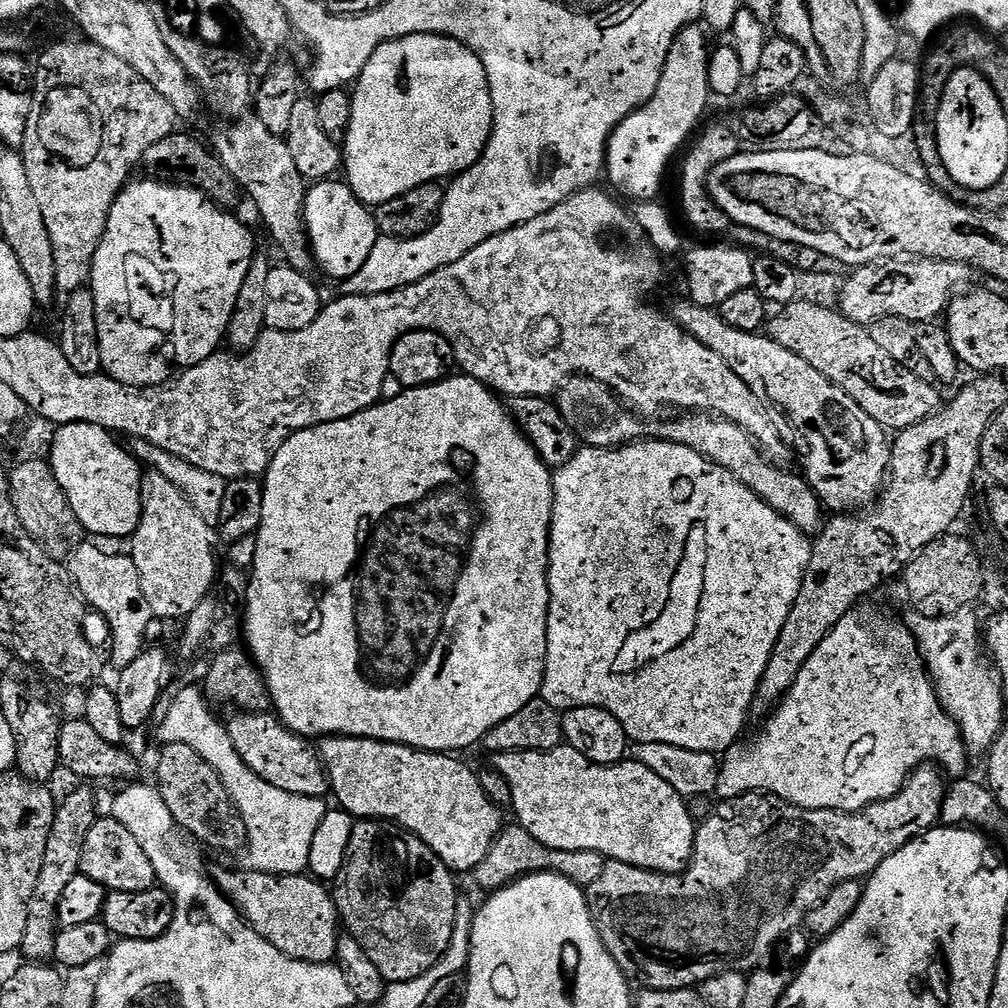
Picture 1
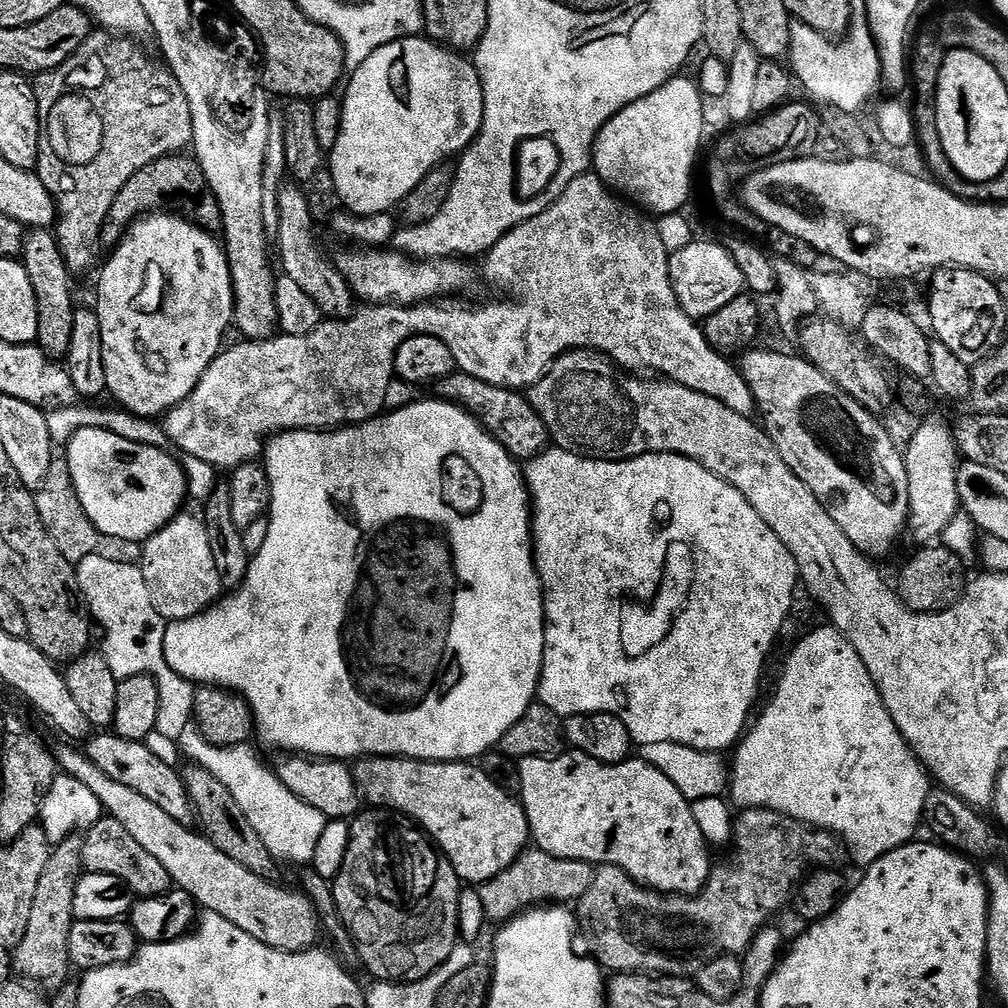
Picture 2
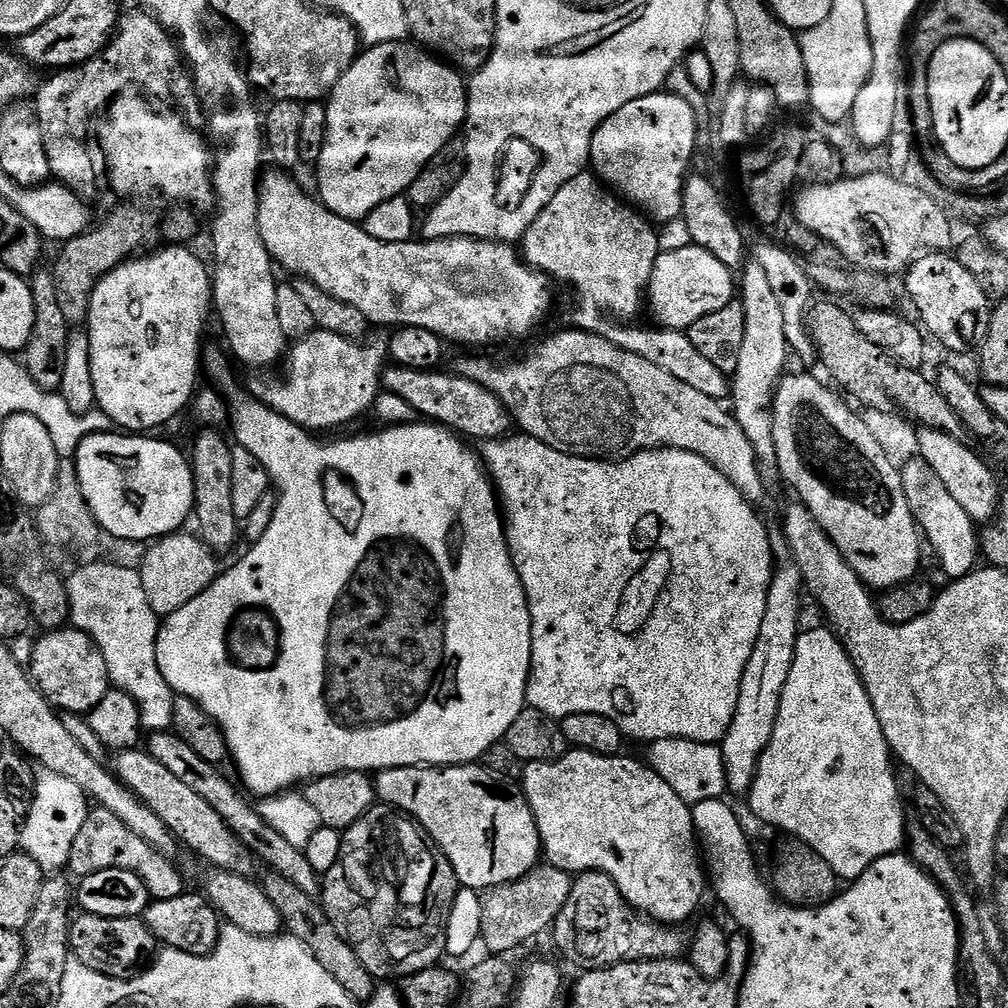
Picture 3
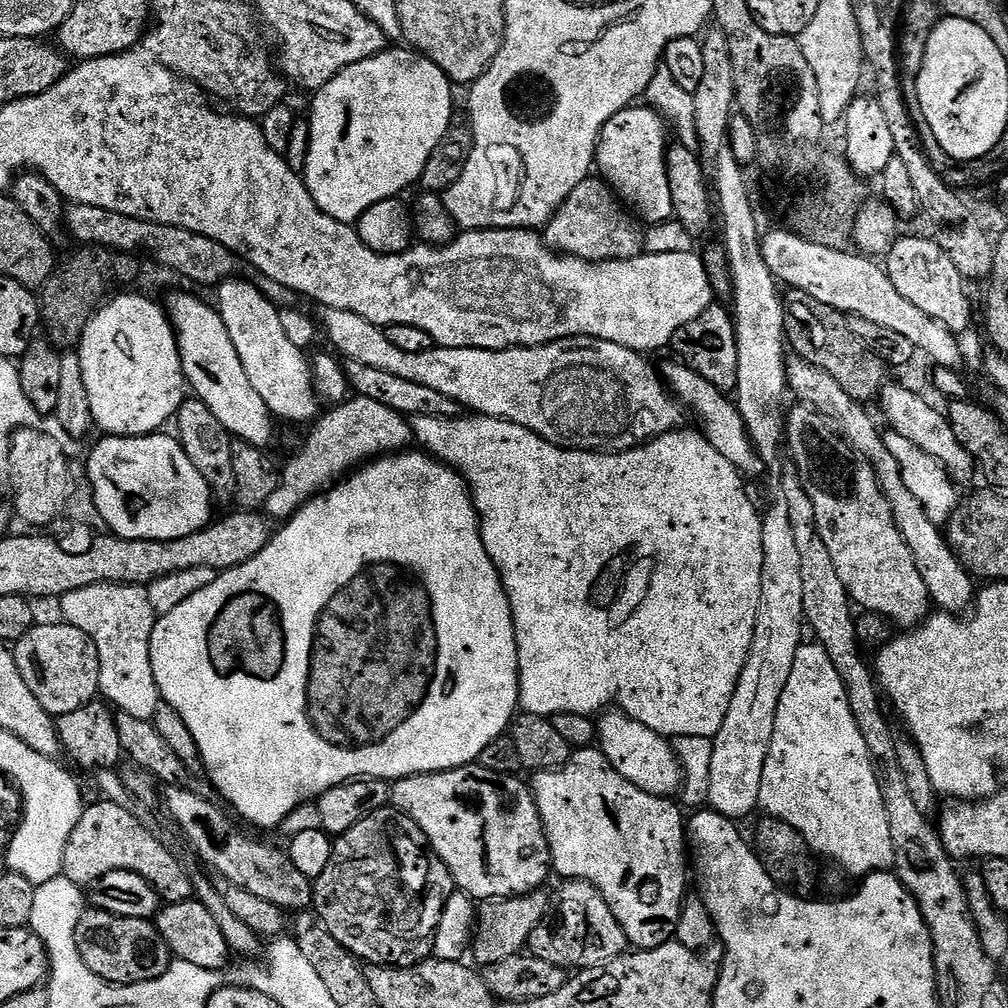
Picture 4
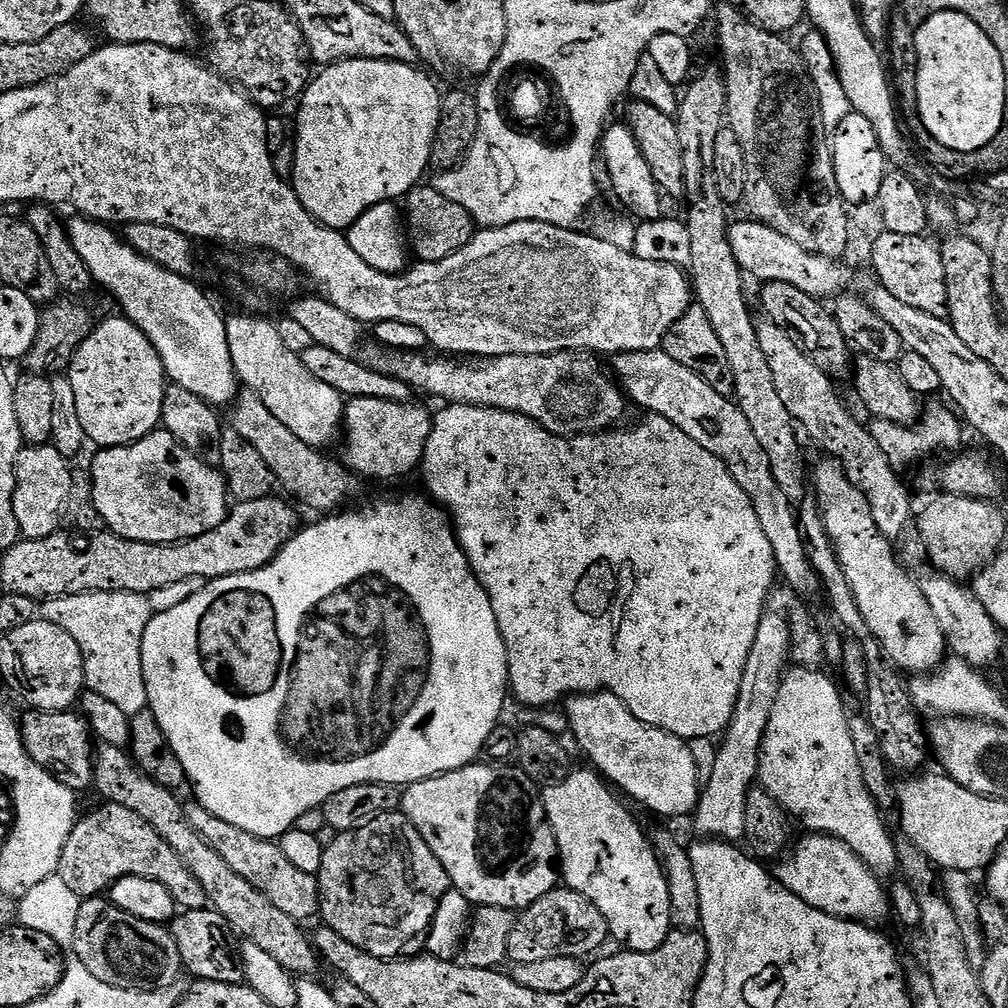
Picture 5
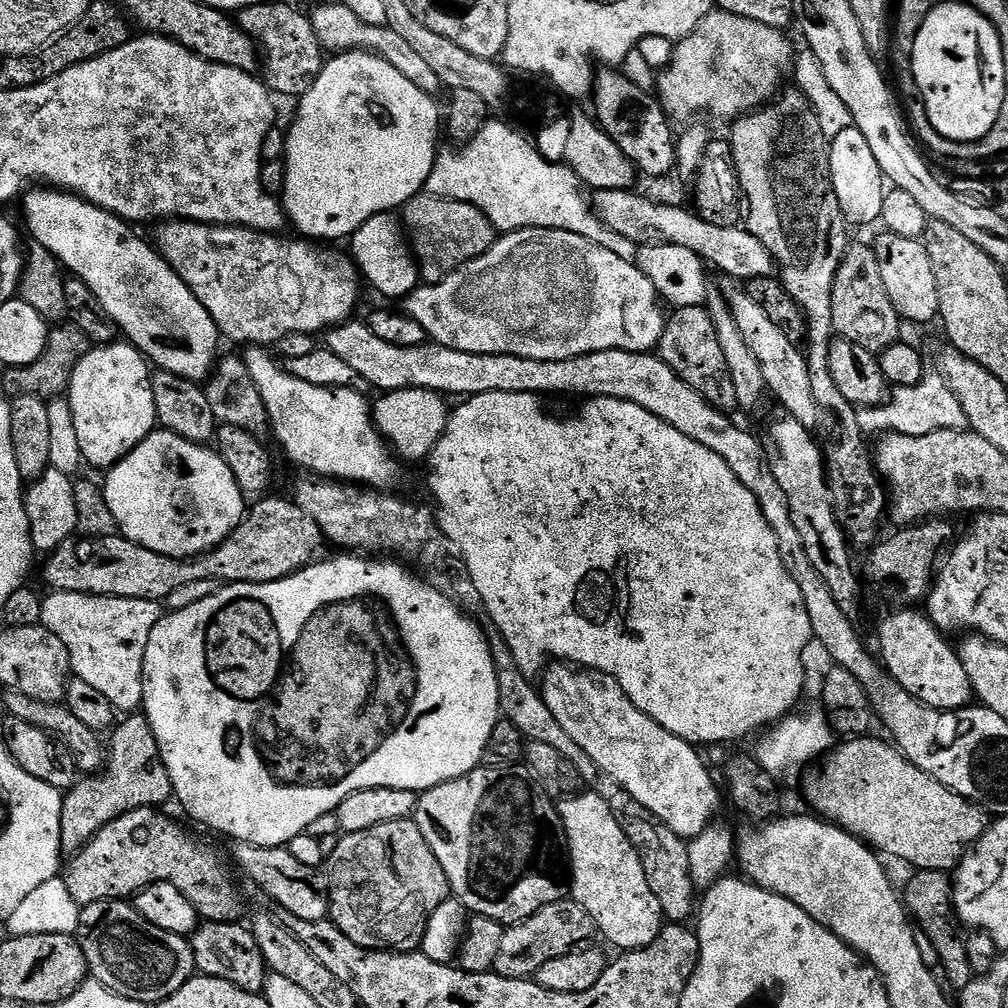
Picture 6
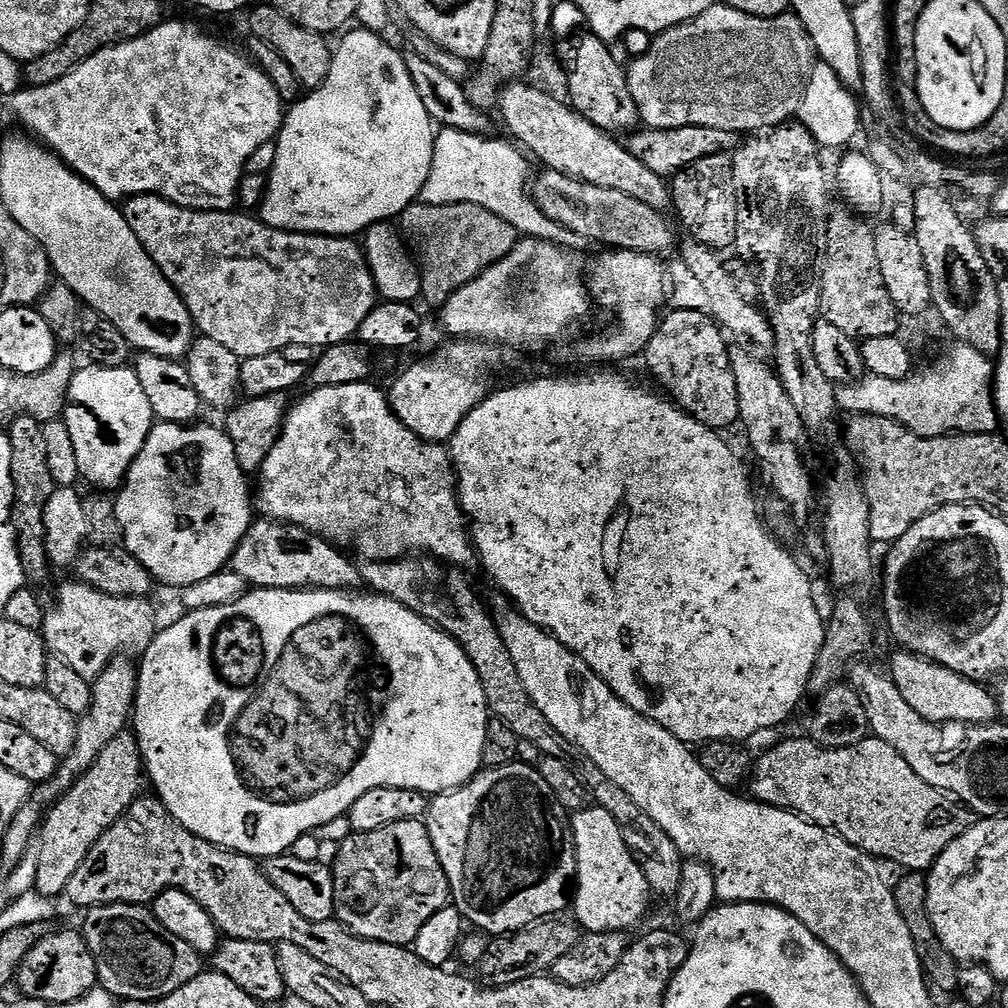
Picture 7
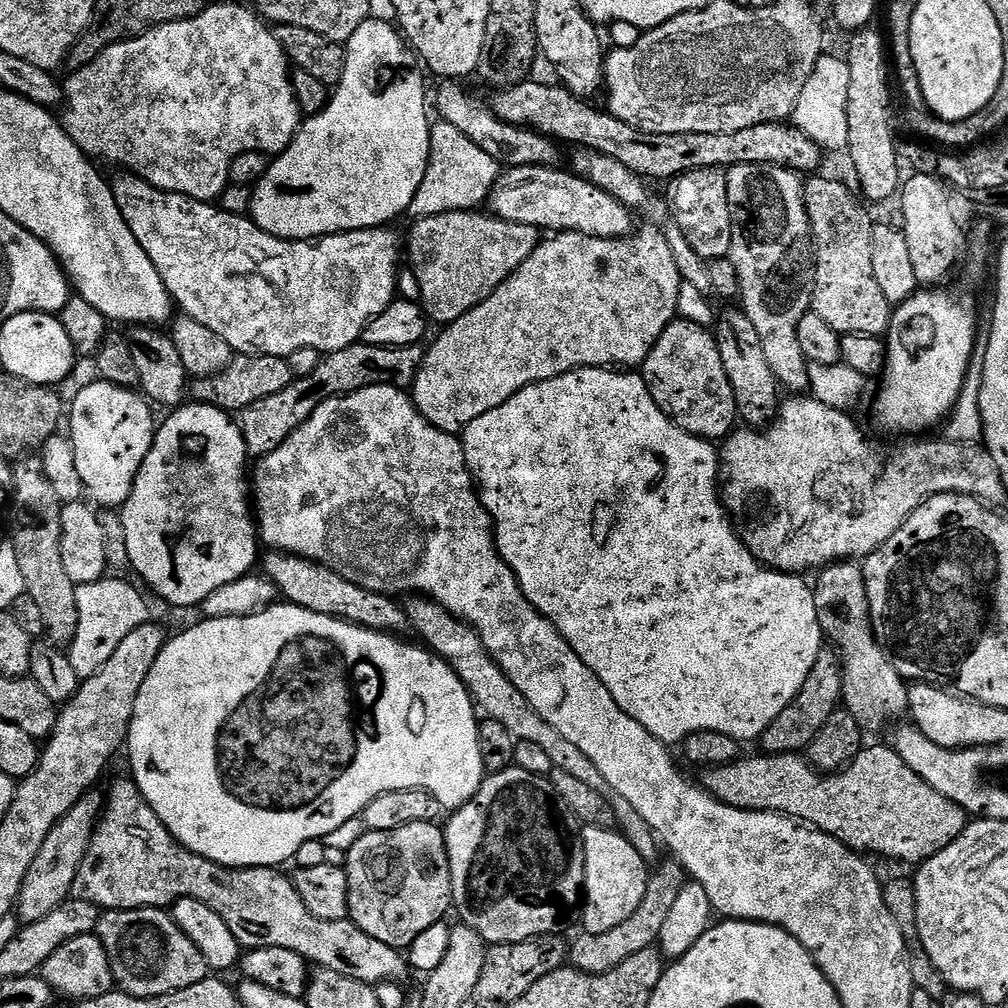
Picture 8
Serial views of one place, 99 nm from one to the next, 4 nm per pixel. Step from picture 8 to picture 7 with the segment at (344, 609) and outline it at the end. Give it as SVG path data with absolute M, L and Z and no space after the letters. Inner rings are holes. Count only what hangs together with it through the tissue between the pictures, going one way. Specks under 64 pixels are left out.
M267 518L257 519L242 538L230 561L231 571L242 574L252 588L274 590L311 590L329 588L331 592L356 590L362 584L362 572L355 568L337 545L299 528L296 524L281 524Z

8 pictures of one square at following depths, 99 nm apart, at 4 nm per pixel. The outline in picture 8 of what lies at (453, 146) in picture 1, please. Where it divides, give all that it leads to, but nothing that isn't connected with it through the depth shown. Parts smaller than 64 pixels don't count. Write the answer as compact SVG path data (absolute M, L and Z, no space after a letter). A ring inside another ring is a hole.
M368 19L354 30L344 49L344 73L340 83L335 85L330 99L318 114L307 117L300 125L290 146L285 152L279 153L269 163L266 174L252 188L252 211L250 219L261 230L271 236L277 236L283 240L318 240L322 236L333 236L339 232L357 232L363 228L383 228L391 225L395 216L407 213L414 202L414 194L418 194L418 186L422 186L422 178L426 178L428 159L430 158L430 138L432 137L432 124L428 120L430 116L430 104L424 101L424 76L425 73L419 67L417 57L411 47L406 43L403 35L392 24L381 20Z

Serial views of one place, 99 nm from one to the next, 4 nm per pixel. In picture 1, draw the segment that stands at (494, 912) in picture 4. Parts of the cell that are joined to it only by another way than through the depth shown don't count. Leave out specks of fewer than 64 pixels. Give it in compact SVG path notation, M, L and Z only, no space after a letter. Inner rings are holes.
M513 826L513 828L505 827L497 836L495 842L492 843L490 854L475 868L474 877L476 876L477 882L485 888L485 893L488 894L499 892L501 888L508 887L523 876L531 876L533 872L549 870L560 876L570 877L575 884L587 886L598 882L605 863L606 857L594 850L554 850L538 842L538 838L534 838L534 834L530 834L525 828Z

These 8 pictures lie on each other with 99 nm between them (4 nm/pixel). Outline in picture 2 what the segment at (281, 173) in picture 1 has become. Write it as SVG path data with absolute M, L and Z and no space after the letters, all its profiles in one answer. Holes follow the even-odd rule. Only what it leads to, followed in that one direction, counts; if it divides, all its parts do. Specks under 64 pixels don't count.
M284 188L280 192L280 217L276 220L276 236L274 232L274 248L280 251L280 264L283 275L290 278L290 282L294 282L294 286L298 286L298 290L302 290L302 294L306 294L306 298L310 298L310 302L320 311L321 317L330 320L343 320L345 316L352 314L354 310L354 297L352 289L341 278L341 274L337 271L335 265L324 257L322 249L316 245L316 232L312 229L312 208L308 205L308 200L296 188Z

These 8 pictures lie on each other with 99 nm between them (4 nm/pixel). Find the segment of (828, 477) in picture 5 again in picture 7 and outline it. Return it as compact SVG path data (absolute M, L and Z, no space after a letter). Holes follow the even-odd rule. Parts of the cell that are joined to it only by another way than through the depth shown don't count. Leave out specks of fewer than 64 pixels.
M897 651L897 656L892 660L890 675L894 686L906 703L931 724L991 724L999 717L1000 707L996 704L995 695L987 692L983 683L967 680L965 676L943 668L932 660L913 656L911 652Z

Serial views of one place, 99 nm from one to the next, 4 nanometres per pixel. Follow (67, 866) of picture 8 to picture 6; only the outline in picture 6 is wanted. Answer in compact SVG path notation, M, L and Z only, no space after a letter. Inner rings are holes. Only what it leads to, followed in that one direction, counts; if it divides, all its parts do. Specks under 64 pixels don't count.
M125 715L107 737L102 771L77 779L74 787L63 793L61 853L75 854L82 851L110 822L136 808L164 806L160 804L166 803L168 799L171 801L173 796L170 774L162 762L162 754L158 750L154 730L150 730L147 716Z

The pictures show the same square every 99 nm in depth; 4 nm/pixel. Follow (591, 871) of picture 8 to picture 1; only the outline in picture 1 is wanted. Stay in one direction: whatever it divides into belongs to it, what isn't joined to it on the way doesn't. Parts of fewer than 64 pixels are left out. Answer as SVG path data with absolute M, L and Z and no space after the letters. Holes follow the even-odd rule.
M561 746L545 752L497 752L494 766L510 782L511 811L516 812L519 827L525 828L538 842L554 850L594 850L608 860L626 862L651 872L675 876L692 861L697 821L689 801L660 778L654 770L631 758L618 764L596 765L578 750Z

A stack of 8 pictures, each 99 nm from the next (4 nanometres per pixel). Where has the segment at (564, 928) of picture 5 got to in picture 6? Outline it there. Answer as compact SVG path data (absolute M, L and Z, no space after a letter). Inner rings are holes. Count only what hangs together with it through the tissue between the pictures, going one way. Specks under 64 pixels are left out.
M565 898L550 902L550 906L542 906L538 914L505 927L502 943L498 946L498 958L494 958L494 971L502 978L527 980L535 977L536 971L550 962L550 958L566 958L566 954L593 947L595 940L592 939L597 936L596 923L578 901Z

